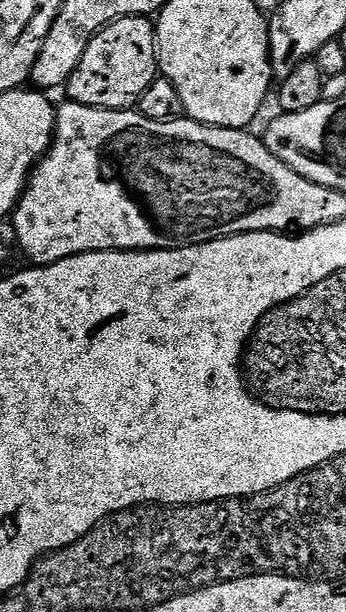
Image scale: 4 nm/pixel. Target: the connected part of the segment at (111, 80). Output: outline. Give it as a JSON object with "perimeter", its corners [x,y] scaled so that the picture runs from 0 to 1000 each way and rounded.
{"perimeter":[[[364,26],[329,33],[263,64],[246,95],[194,129],[191,162],[260,176],[376,178],[451,123],[445,38],[422,26]]]}

